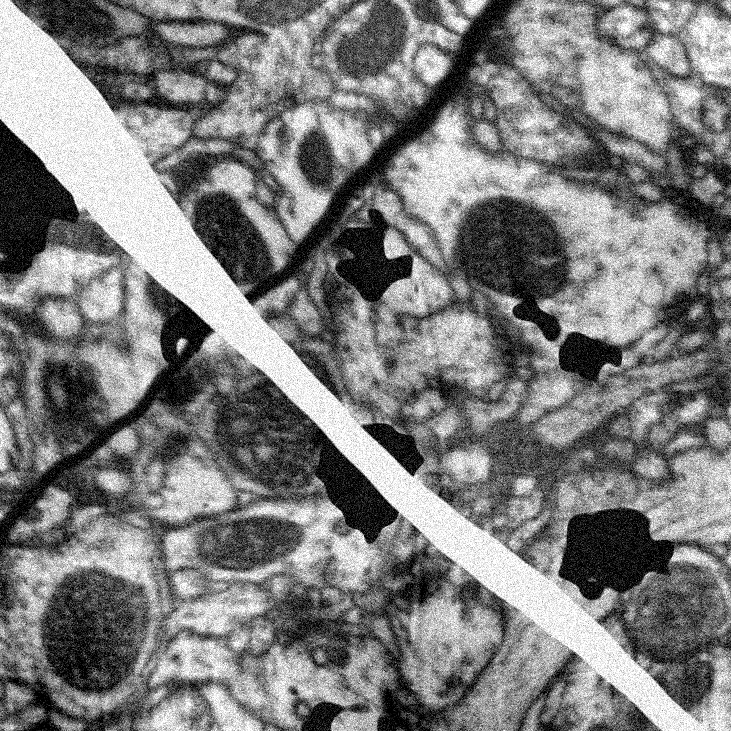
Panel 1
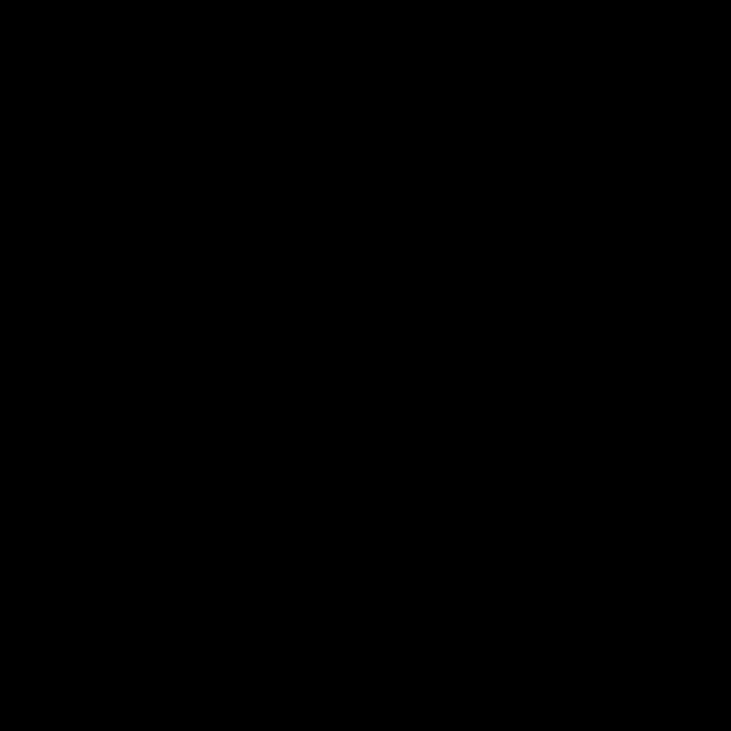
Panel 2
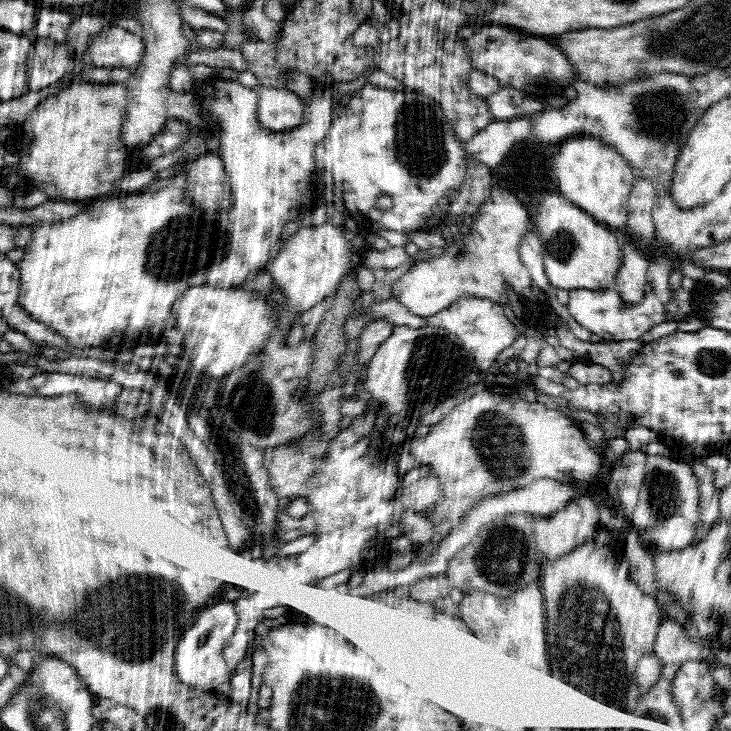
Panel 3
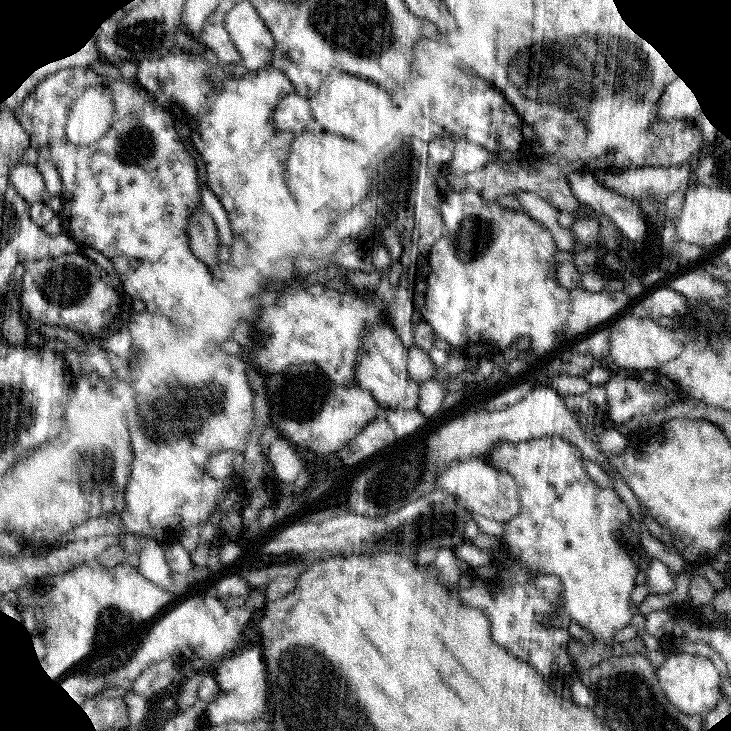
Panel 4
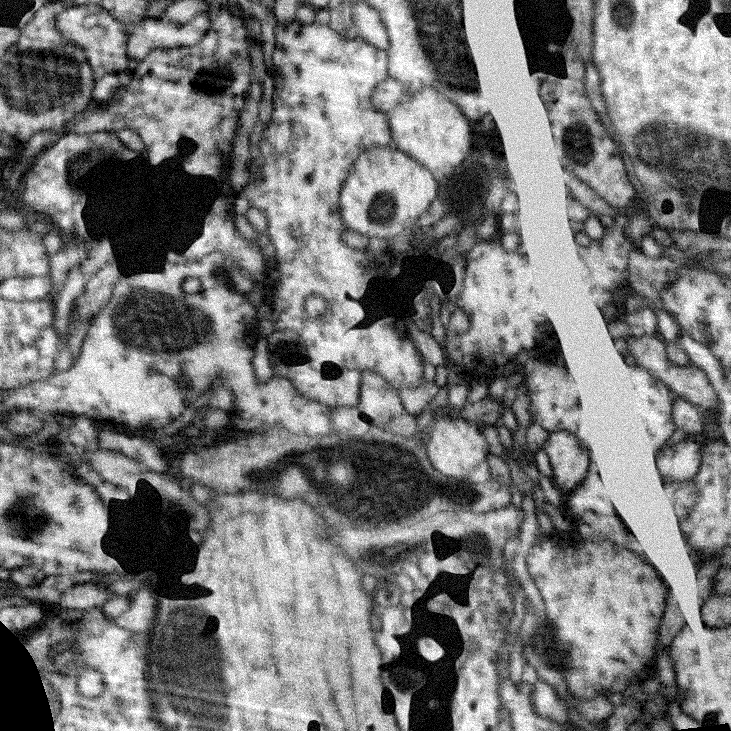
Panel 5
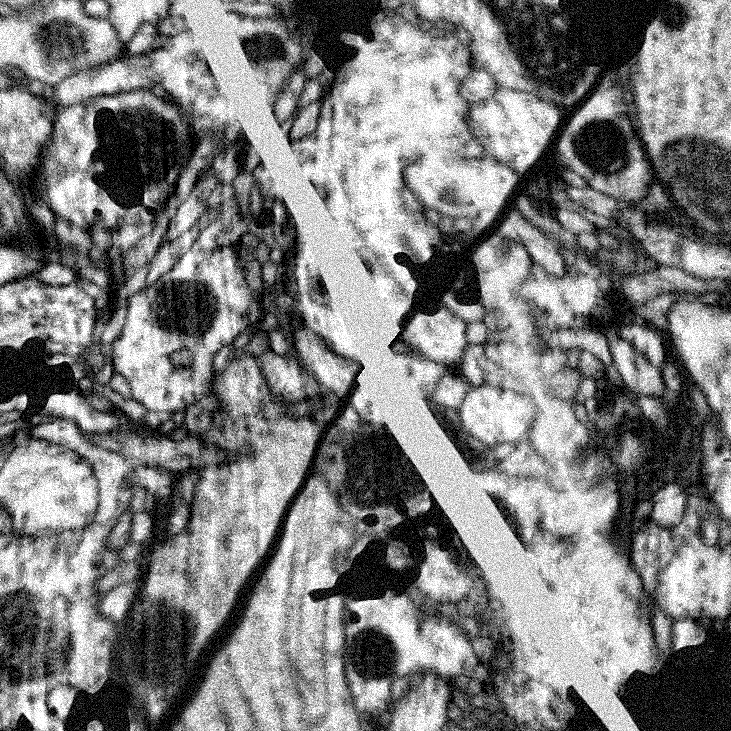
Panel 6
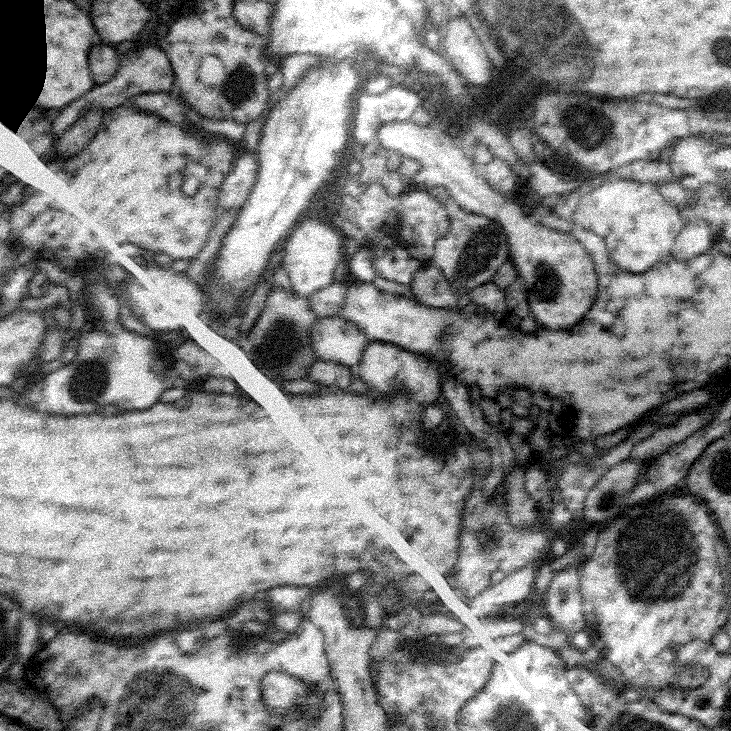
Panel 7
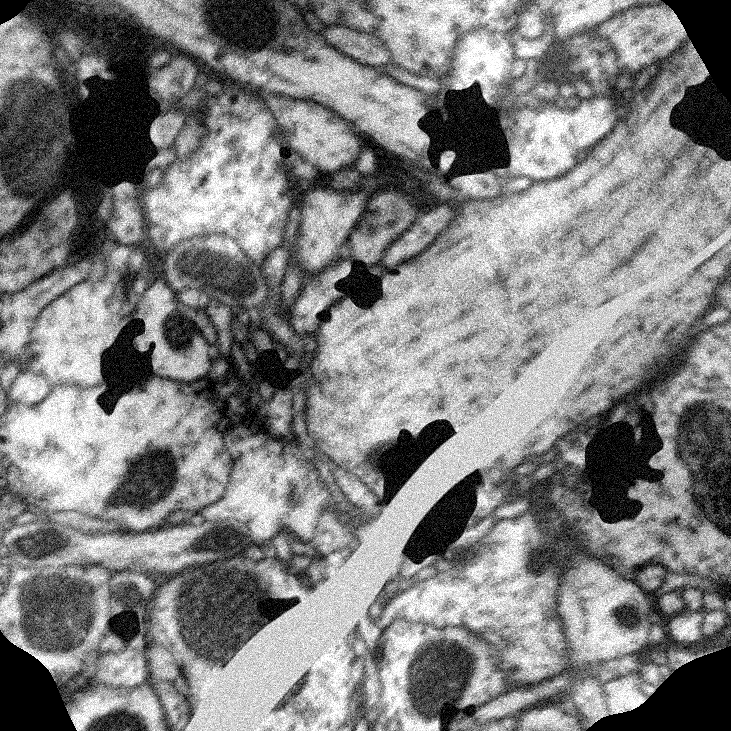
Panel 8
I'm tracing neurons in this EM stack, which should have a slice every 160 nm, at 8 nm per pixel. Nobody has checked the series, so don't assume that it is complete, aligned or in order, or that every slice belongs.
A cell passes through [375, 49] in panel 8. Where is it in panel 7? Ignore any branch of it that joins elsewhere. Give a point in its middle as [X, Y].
[234, 191]

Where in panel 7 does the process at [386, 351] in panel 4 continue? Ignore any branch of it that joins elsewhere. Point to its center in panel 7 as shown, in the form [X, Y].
[335, 338]

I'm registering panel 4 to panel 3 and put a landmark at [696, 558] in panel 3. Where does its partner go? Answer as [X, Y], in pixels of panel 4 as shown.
[5, 277]

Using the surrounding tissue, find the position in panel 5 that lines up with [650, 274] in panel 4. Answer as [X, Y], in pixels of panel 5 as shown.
[691, 372]

